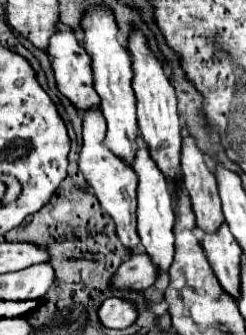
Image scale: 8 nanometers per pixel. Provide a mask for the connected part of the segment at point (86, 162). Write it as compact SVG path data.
M89 111L83 115L83 147L79 153L79 171L85 175L87 183L93 187L103 211L107 215L111 215L111 219L115 221L115 229L117 229L117 237L121 239L123 247L129 253L139 253L141 249L141 239L137 235L137 175L135 171L125 165L111 149L107 149L103 145L105 141L105 119L101 115L101 111Z

